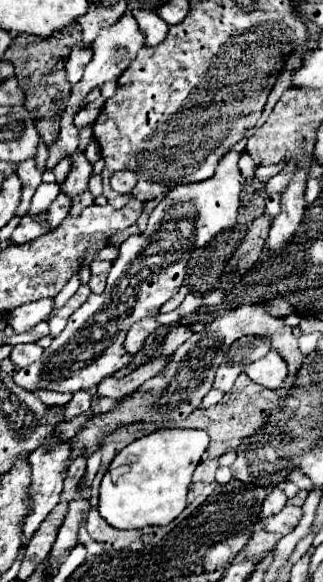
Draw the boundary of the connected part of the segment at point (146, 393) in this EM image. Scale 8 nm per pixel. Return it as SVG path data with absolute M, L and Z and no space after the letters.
M241 305L233 311L229 311L227 315L217 317L213 323L209 323L205 327L205 331L193 333L189 337L189 341L185 341L173 353L171 363L159 375L145 381L135 393L131 393L129 397L119 401L115 411L109 411L109 413L89 419L73 437L75 443L73 443L73 455L69 461L73 461L79 453L83 453L85 457L91 455L95 451L97 443L101 443L105 439L105 435L111 433L117 425L133 423L133 421L179 421L179 419L189 417L201 405L201 399L213 387L215 371L221 365L223 355L227 353L231 343L239 337L245 337L245 335L269 337L273 341L273 349L277 349L289 365L289 379L285 385L291 387L293 379L297 377L297 371L301 369L301 363L305 361L305 355L297 349L297 339L293 337L291 327L287 327L279 317L269 315L261 305Z

